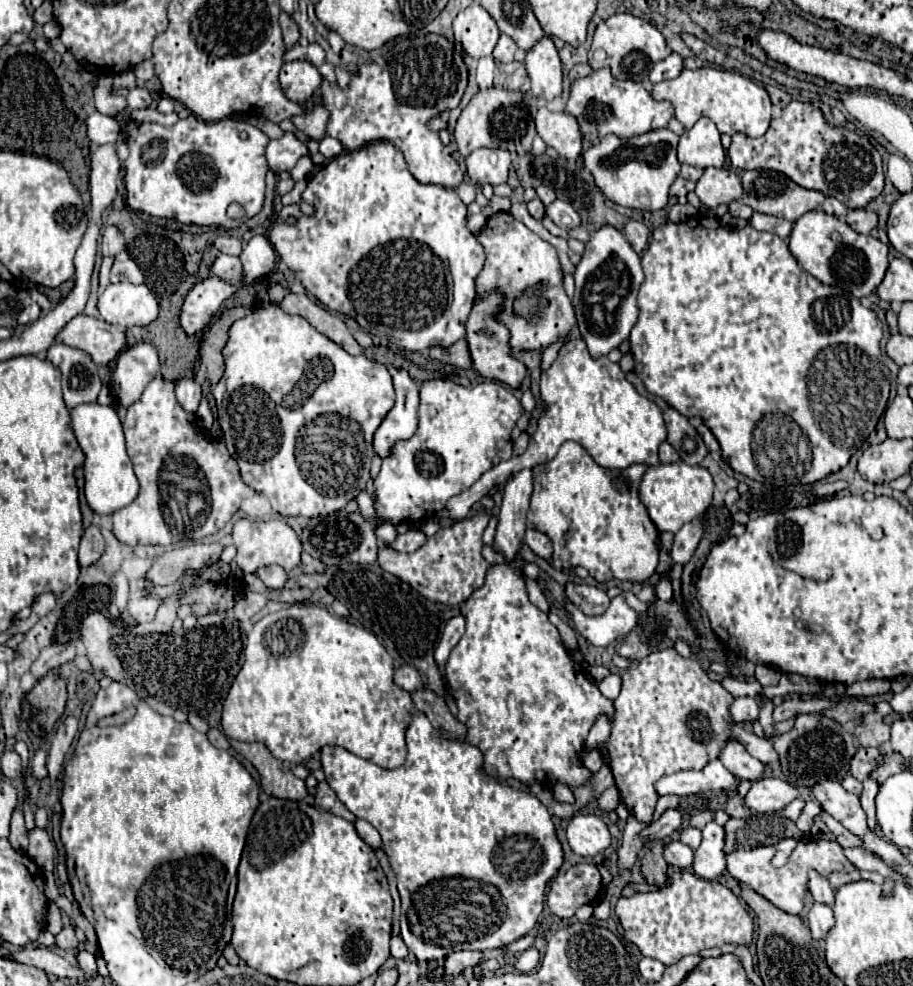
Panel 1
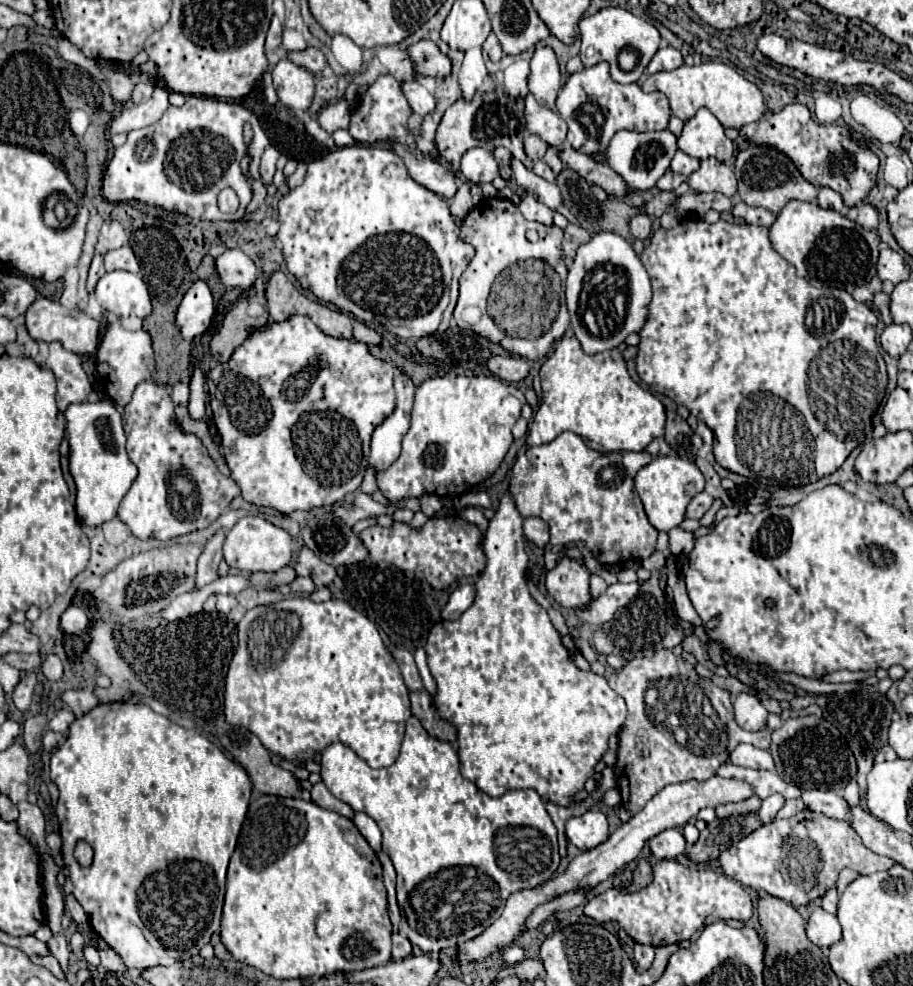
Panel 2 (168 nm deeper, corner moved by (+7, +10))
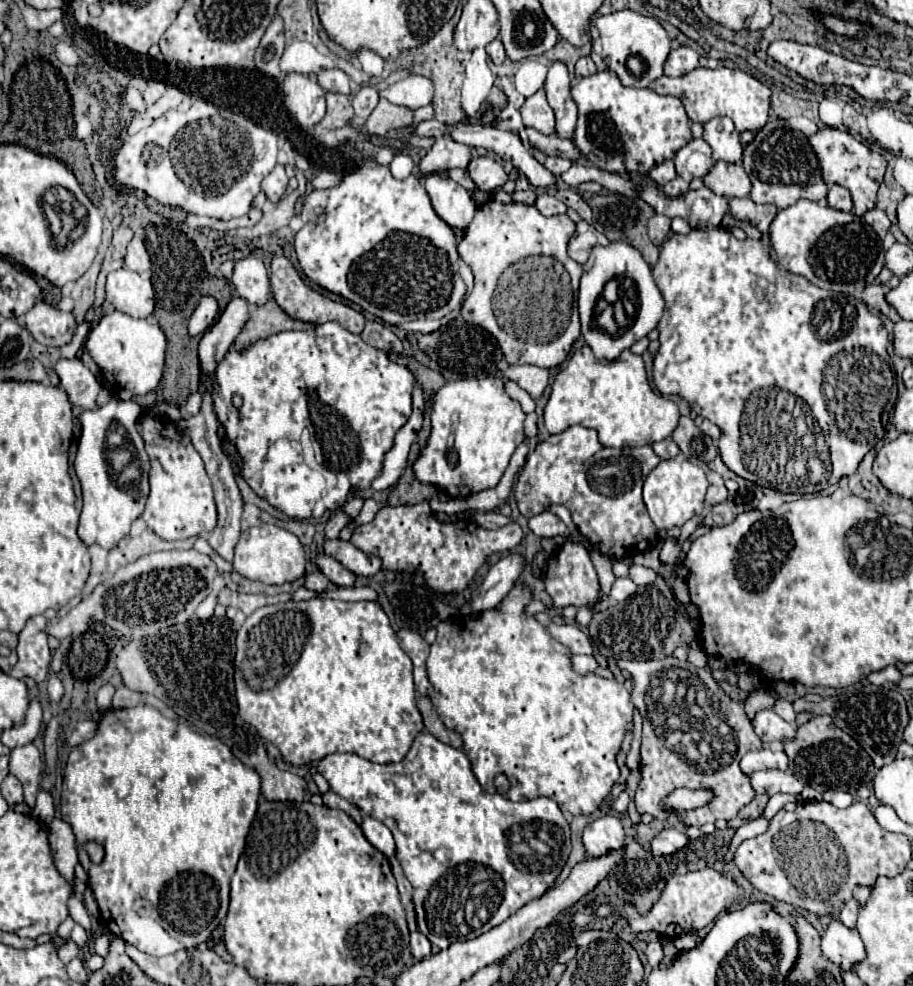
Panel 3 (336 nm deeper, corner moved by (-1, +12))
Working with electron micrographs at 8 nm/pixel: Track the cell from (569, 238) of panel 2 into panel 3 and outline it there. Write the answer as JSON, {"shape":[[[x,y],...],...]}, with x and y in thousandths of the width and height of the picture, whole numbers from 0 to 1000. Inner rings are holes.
{"shape":[[[637,223],[637,225],[633,225],[631,237],[622,247],[622,258],[624,258],[627,264],[640,268],[644,264],[644,258],[646,258],[648,249],[653,249],[653,247],[664,249],[666,241],[662,237],[657,237],[655,233],[651,233],[651,229],[646,229],[644,225]]]}

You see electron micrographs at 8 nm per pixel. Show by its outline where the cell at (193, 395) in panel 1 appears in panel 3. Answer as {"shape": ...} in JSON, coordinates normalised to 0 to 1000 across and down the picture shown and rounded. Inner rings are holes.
{"shape":[[[210,398],[210,400],[204,404],[202,418],[208,420],[208,422],[217,420],[217,416],[219,416],[219,408],[221,408],[221,400],[219,400],[219,398]]]}

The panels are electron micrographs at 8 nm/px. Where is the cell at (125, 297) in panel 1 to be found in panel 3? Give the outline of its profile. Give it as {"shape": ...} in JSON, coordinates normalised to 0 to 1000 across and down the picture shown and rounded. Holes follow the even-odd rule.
{"shape":[[[131,272],[118,278],[116,304],[129,316],[147,323],[160,323],[169,316],[166,286],[140,272]]]}

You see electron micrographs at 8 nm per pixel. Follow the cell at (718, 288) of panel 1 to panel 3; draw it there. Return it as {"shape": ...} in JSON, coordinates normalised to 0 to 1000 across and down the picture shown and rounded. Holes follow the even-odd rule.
{"shape":[[[780,231],[780,233],[756,233],[754,237],[734,237],[723,252],[723,262],[714,272],[716,284],[729,304],[727,320],[721,327],[721,337],[723,337],[723,353],[716,361],[716,375],[714,383],[719,394],[732,402],[732,400],[743,400],[747,402],[760,418],[765,418],[769,424],[782,428],[789,436],[789,462],[793,471],[806,479],[808,483],[828,489],[839,495],[850,495],[852,499],[872,499],[872,501],[885,501],[885,499],[896,499],[903,497],[911,491],[916,491],[920,485],[931,483],[942,467],[953,458],[959,448],[968,442],[968,434],[975,425],[976,417],[982,407],[982,389],[977,391],[977,371],[975,371],[975,361],[970,357],[973,349],[973,337],[966,329],[966,325],[951,314],[951,310],[938,302],[927,302],[924,298],[900,294],[892,290],[885,282],[865,278],[863,274],[857,274],[848,264],[846,264],[846,247],[837,243],[808,243],[804,241],[795,231]],[[857,394],[857,396],[854,396]],[[976,394],[976,396],[975,396]],[[863,396],[863,398],[861,398]],[[867,398],[867,400],[865,400]],[[973,402],[975,402],[973,406]],[[970,408],[973,408],[970,410]],[[968,410],[970,410],[968,414]],[[966,414],[968,417],[966,419]],[[964,420],[965,428],[964,430]],[[933,428],[933,430],[931,430]],[[881,430],[885,436],[881,436]],[[881,436],[881,438],[878,438]],[[892,438],[903,438],[903,444],[892,444]],[[909,458],[909,462],[907,462]],[[892,471],[898,471],[896,477]]]}

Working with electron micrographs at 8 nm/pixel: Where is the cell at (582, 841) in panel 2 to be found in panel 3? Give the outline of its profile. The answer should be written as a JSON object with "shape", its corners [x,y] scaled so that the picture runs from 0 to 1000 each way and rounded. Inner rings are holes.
{"shape":[[[664,826],[664,828],[646,834],[640,840],[640,848],[637,848],[640,860],[642,860],[644,868],[648,868],[648,870],[659,868],[666,862],[681,860],[683,850],[686,850],[686,846],[683,846],[679,830],[675,830],[670,826]]]}

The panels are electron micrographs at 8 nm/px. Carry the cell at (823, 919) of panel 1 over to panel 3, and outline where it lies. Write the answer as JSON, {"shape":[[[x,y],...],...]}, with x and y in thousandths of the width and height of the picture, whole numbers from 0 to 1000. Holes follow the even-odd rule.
{"shape":[[[911,931],[900,947],[900,966],[924,984],[933,984],[935,976],[949,970],[940,945],[927,941],[918,931]]]}

